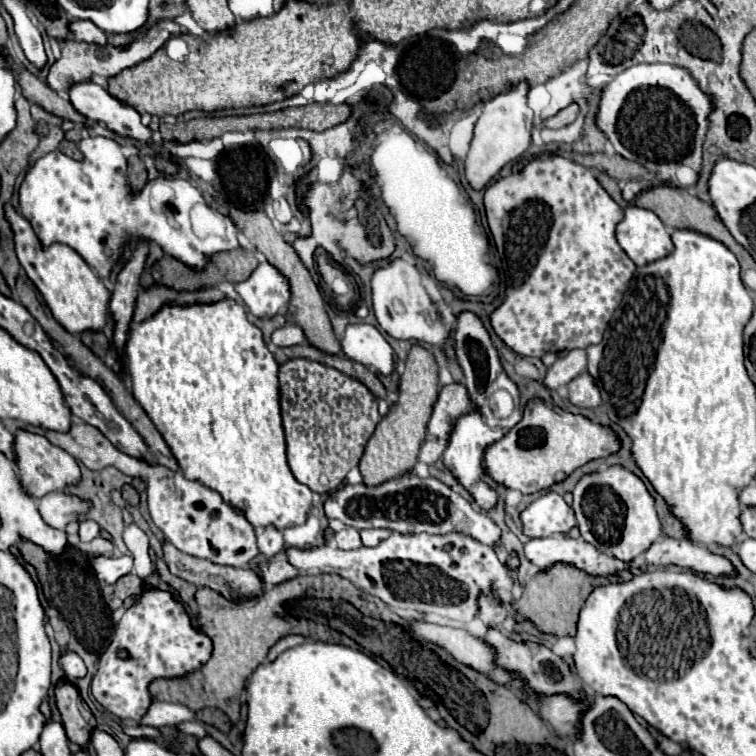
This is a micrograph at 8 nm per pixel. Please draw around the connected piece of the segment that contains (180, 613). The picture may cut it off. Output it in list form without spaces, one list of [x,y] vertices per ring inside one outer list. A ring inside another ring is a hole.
[[[144,588],[144,592],[136,598],[134,606],[124,612],[120,622],[116,624],[116,632],[112,636],[110,646],[98,660],[98,670],[92,678],[90,692],[92,696],[114,716],[118,718],[130,718],[130,720],[142,720],[142,716],[150,708],[150,682],[156,678],[178,678],[186,676],[194,670],[198,670],[202,664],[206,664],[212,656],[212,640],[200,632],[198,628],[192,626],[192,620],[186,612],[186,606],[178,600],[176,594],[166,592],[166,590],[156,590],[156,588]],[[118,650],[126,650],[128,658],[120,658]]]

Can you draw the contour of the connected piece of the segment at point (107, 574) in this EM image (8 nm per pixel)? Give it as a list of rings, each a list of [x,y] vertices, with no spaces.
[[[94,556],[92,558],[92,568],[94,568],[98,580],[102,580],[106,584],[114,584],[120,576],[124,576],[124,574],[130,572],[132,558],[130,556],[120,556],[120,558]]]

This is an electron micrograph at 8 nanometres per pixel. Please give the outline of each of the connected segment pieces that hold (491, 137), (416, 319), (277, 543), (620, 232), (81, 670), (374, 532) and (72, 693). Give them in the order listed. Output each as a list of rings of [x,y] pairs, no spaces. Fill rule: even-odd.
[[[520,82],[506,94],[498,94],[496,98],[484,104],[484,110],[476,122],[474,138],[470,144],[470,152],[464,160],[466,180],[474,190],[482,190],[508,162],[524,154],[530,146],[530,132],[532,132],[532,110],[526,104],[528,84]]]
[[[398,258],[384,268],[378,268],[372,276],[372,302],[374,314],[382,330],[398,340],[418,340],[442,352],[442,342],[448,338],[448,326],[440,320],[440,312],[428,296],[420,272],[406,260]]]
[[[266,526],[262,530],[258,530],[258,548],[260,552],[266,556],[266,558],[272,558],[276,556],[282,546],[284,546],[284,538],[282,538],[282,532],[276,530],[274,526]]]
[[[628,206],[624,210],[624,220],[616,228],[616,238],[636,266],[660,260],[674,250],[662,220],[654,212],[638,206]]]
[[[64,650],[60,654],[60,668],[64,670],[64,674],[68,676],[68,680],[74,680],[74,678],[82,678],[86,674],[86,666],[82,662],[82,658],[72,652],[72,650]]]
[[[372,528],[372,530],[362,530],[360,536],[362,536],[362,544],[364,546],[378,546],[386,536],[390,536],[392,532],[390,530],[384,530],[384,528]]]
[[[70,682],[56,686],[56,706],[62,714],[68,740],[86,750],[92,730],[96,728],[96,720],[86,702],[80,698],[78,690]]]

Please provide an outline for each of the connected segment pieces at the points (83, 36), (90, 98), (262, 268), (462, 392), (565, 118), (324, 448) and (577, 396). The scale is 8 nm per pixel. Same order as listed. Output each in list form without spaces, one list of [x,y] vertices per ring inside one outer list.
[[[76,20],[70,22],[70,34],[80,42],[92,42],[92,44],[106,44],[106,34],[92,24],[90,20]]]
[[[78,82],[68,88],[70,104],[80,112],[82,116],[104,122],[106,128],[120,136],[134,138],[138,142],[150,142],[152,130],[142,124],[140,114],[132,108],[116,100],[108,94],[106,88],[94,84],[94,82]]]
[[[260,262],[252,276],[234,288],[258,318],[270,318],[282,312],[290,302],[288,280],[268,262]]]
[[[462,384],[444,386],[434,404],[434,412],[428,422],[428,432],[440,440],[448,440],[456,420],[472,410],[476,410],[476,406]]]
[[[572,102],[570,106],[562,108],[562,110],[560,110],[556,116],[546,118],[546,120],[542,122],[542,126],[544,126],[544,128],[562,128],[562,126],[566,126],[566,124],[574,122],[578,114],[580,114],[580,106],[578,106],[576,102]]]
[[[292,358],[280,366],[280,408],[282,408],[282,426],[286,434],[286,448],[290,458],[290,470],[298,482],[306,484],[310,490],[318,494],[334,492],[348,470],[358,466],[364,446],[372,436],[380,416],[378,416],[378,400],[374,394],[358,380],[338,372],[336,368],[324,366],[320,362],[308,358]]]
[[[582,372],[580,376],[576,376],[570,384],[568,384],[568,392],[570,392],[570,402],[574,406],[582,406],[582,408],[598,408],[600,406],[600,390],[594,384],[594,378],[588,372]]]

